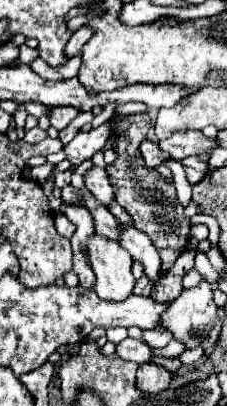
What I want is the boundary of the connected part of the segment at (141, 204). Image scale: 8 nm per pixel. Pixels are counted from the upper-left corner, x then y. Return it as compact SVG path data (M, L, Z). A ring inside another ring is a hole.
M133 114L133 116L119 116L117 128L115 128L115 150L119 158L107 166L107 174L111 180L111 186L115 188L115 200L119 206L123 206L135 220L135 226L151 236L155 248L161 254L163 268L161 272L167 272L171 264L177 260L177 252L181 246L189 240L189 218L183 214L183 206L177 200L175 186L163 182L159 172L155 168L145 168L143 158L139 154L139 144L145 140L145 130L149 130L149 116L147 114Z

